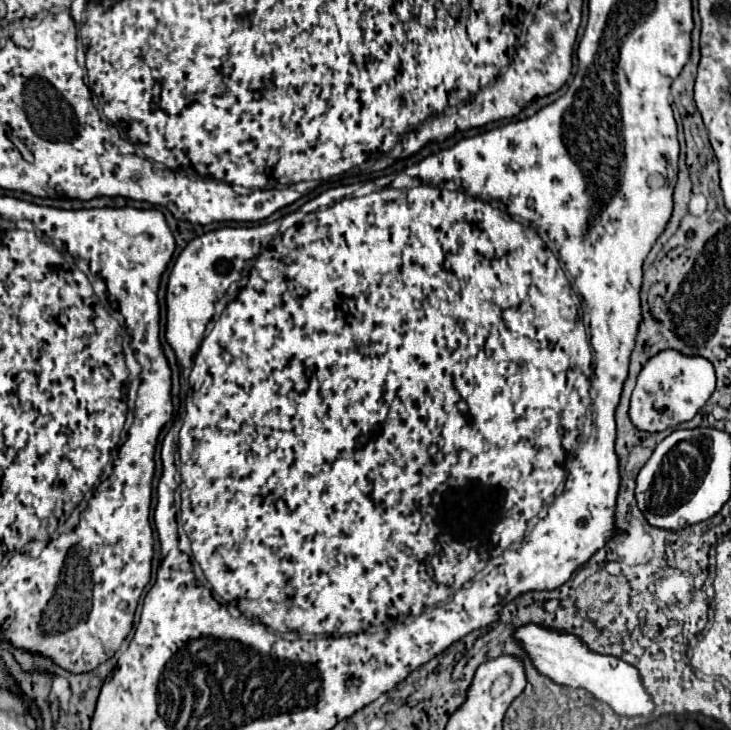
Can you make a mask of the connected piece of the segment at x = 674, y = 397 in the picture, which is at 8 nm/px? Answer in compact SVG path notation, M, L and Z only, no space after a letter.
M669 349L669 351L657 353L643 365L631 395L629 419L641 431L649 431L649 433L665 431L679 423L691 421L695 413L711 397L713 391L715 391L715 371L707 359L685 357Z

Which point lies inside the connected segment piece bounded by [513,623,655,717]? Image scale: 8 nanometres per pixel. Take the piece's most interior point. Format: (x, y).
(563, 657)

